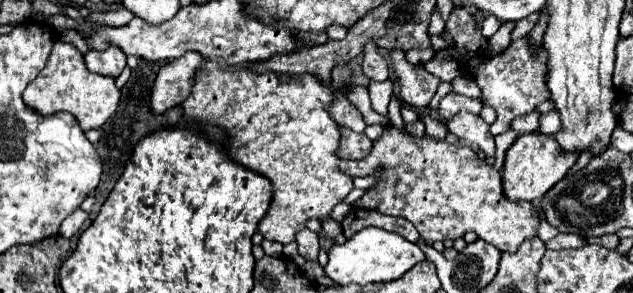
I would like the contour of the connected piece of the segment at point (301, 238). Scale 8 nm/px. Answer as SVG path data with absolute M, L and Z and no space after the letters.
M303 228L301 232L297 232L295 242L299 246L299 254L305 260L317 260L317 254L319 254L319 238L317 238L317 234Z

